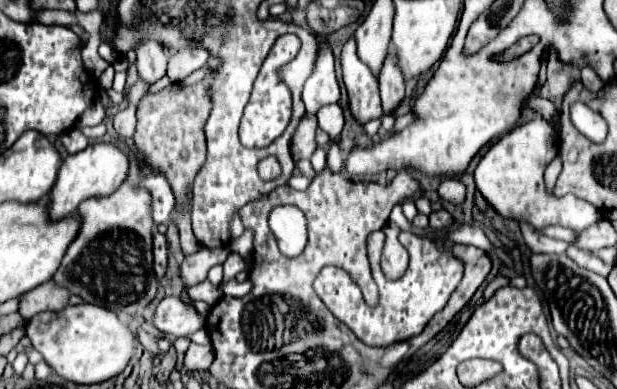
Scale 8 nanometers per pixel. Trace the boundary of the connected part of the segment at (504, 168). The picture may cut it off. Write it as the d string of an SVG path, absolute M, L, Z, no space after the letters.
M535 118L523 126L513 128L509 134L505 134L499 142L495 142L487 150L487 154L475 168L477 190L503 218L527 222L537 230L551 224L559 224L575 232L581 232L583 228L595 224L601 218L601 212L593 204L587 204L577 196L557 198L545 188L543 170L555 156L557 156L557 134L553 126L549 126L549 122L543 118Z

